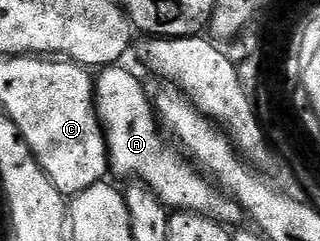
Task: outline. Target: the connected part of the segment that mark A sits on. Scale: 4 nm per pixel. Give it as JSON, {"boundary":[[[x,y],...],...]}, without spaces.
{"boundary":[[[125,65],[104,68],[96,76],[95,110],[105,133],[105,144],[109,147],[109,165],[114,176],[133,175],[129,177],[146,183],[162,203],[173,211],[194,211],[226,225],[234,225],[233,223],[243,219],[241,206],[216,183],[202,175],[166,138],[155,114],[150,92],[149,95],[145,92],[144,85]]]}

